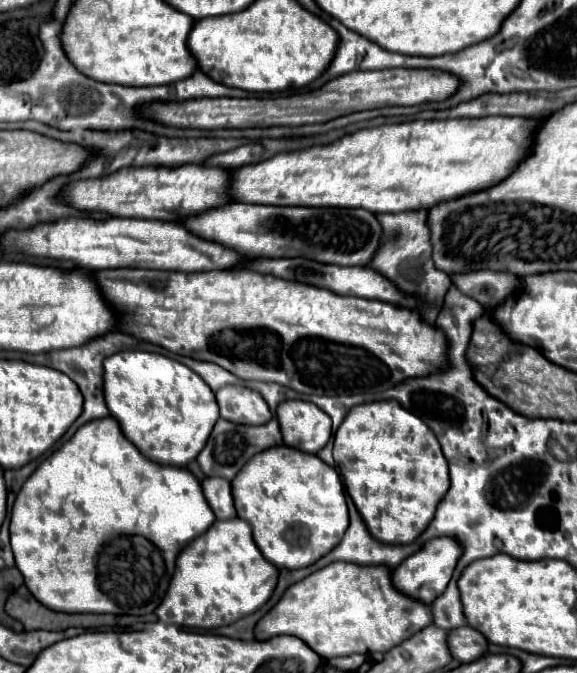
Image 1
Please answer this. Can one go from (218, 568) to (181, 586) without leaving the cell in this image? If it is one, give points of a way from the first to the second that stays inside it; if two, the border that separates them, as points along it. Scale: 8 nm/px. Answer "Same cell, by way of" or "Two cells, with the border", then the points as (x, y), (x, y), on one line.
Same cell, by way of (181, 584)

